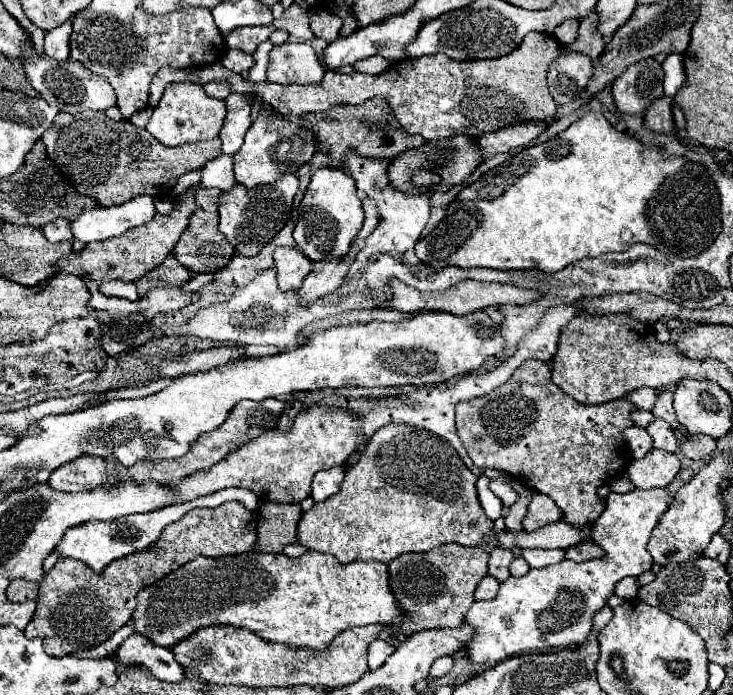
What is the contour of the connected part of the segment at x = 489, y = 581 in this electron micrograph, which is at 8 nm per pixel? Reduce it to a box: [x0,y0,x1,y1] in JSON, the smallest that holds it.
[474,574,500,600]

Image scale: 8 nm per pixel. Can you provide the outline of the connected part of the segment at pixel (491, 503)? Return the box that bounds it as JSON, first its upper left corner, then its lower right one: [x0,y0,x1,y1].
[476,474,502,520]

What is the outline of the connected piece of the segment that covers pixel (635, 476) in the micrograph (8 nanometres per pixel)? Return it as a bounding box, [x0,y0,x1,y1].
[628,448,678,488]

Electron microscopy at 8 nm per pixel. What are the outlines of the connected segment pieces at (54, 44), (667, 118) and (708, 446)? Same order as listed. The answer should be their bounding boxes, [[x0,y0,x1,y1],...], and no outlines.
[[44,22,72,60],[644,96,674,132],[680,434,717,460]]

